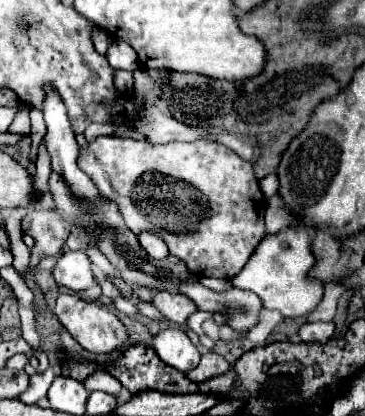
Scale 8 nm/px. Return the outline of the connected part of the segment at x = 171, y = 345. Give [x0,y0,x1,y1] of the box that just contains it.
[151,327,201,373]

